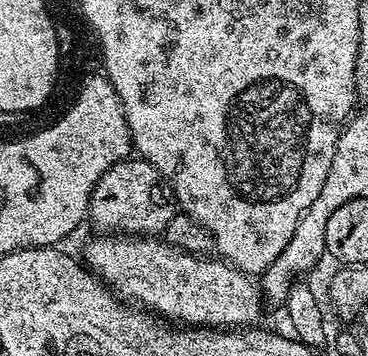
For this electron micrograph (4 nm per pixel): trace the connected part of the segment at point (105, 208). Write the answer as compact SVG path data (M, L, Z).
M128 159L109 167L109 171L105 171L105 175L101 175L101 179L93 187L89 221L99 228L96 230L107 235L159 235L166 230L169 219L173 219L176 212L171 186L164 181L163 176L145 160Z

